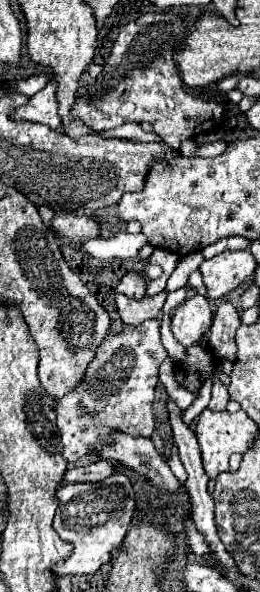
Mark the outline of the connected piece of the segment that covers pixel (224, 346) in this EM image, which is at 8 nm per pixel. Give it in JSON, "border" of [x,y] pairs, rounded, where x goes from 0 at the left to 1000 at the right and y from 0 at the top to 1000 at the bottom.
{"border":[[[881,508],[842,512],[842,519],[819,529],[819,546],[804,556],[804,583],[850,606],[904,610],[912,603],[904,559],[919,549],[927,542],[912,522]]]}

